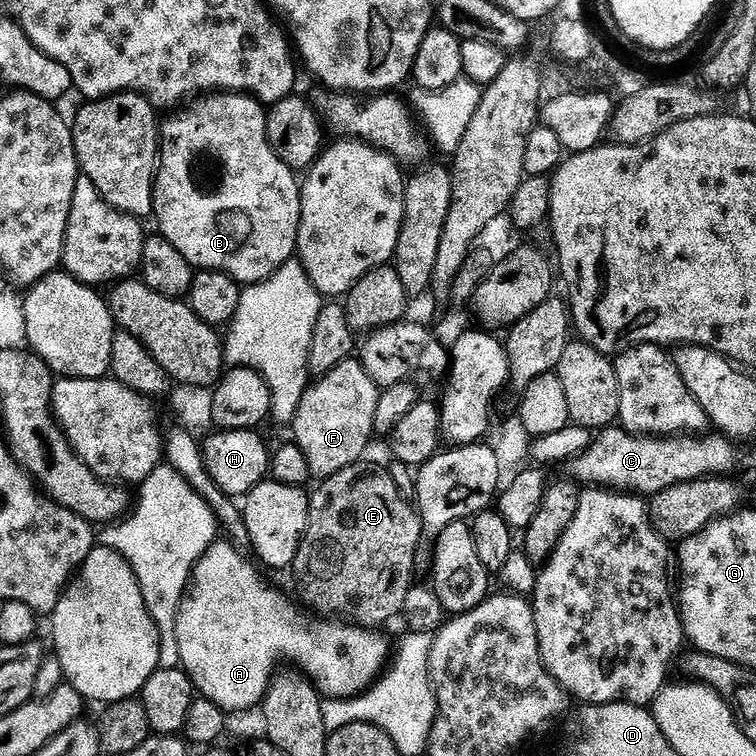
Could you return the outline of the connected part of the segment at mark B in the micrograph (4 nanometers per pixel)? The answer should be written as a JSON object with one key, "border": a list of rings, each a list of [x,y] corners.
{"border":[[[234,92],[208,94],[195,102],[189,103],[183,110],[169,115],[172,117],[168,121],[166,119],[163,121],[160,133],[160,162],[156,169],[154,220],[160,223],[161,234],[168,239],[165,241],[171,247],[177,248],[186,257],[193,269],[224,272],[244,286],[263,284],[279,273],[276,271],[296,252],[296,243],[300,240],[300,219],[305,219],[306,216],[301,181],[296,181],[297,173],[280,159],[280,154],[276,151],[273,141],[270,139],[270,116],[269,113],[267,116],[264,110],[266,110],[265,105],[251,94],[237,94]]]}

